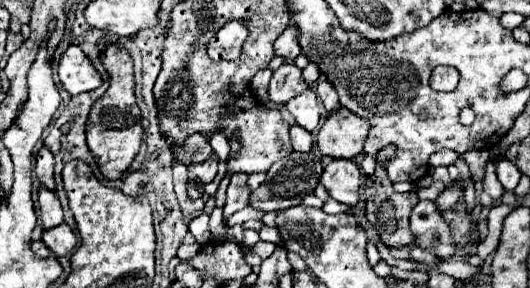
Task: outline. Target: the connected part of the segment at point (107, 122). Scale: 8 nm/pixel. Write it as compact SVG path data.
M111 44L101 56L101 62L109 74L107 92L93 104L87 118L87 146L107 180L117 180L131 166L133 158L141 146L141 112L135 104L135 78L133 78L133 60L123 46Z

